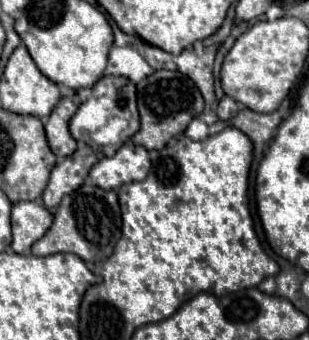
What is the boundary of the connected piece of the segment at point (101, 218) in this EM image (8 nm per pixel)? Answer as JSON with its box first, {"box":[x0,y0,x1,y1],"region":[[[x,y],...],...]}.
{"box":[31,179,121,263],"region":[[[87,179],[77,191],[61,199],[53,215],[53,225],[39,241],[33,243],[31,253],[37,257],[53,253],[73,253],[79,255],[85,263],[95,263],[107,259],[113,253],[119,235],[121,235],[121,213],[117,193],[105,191]]]}

